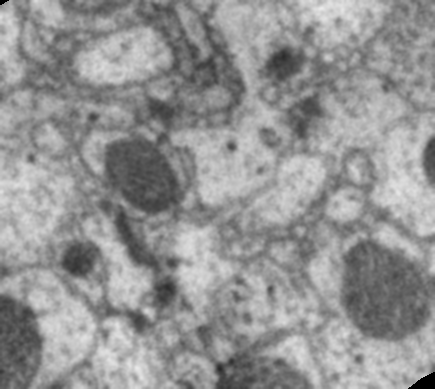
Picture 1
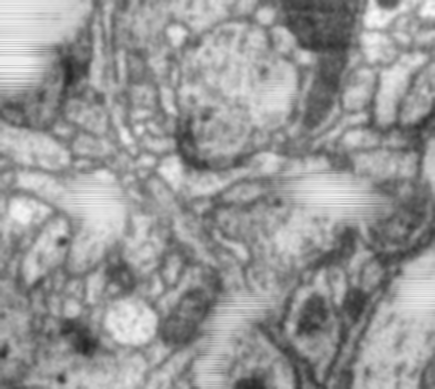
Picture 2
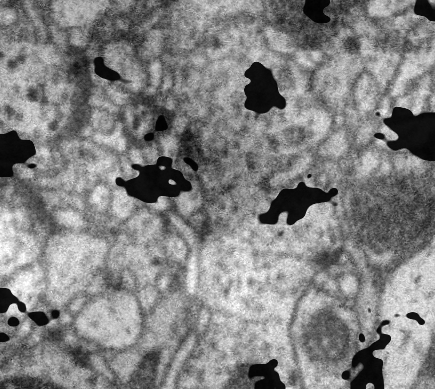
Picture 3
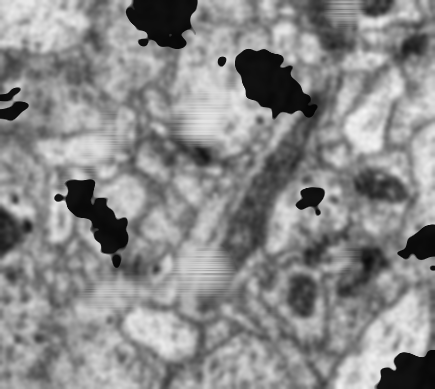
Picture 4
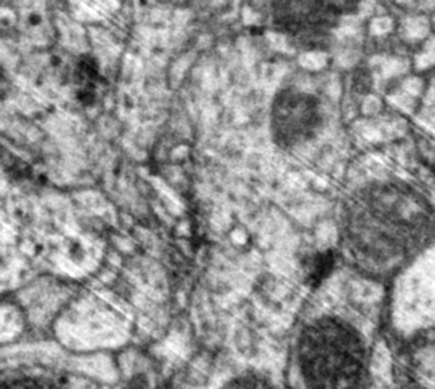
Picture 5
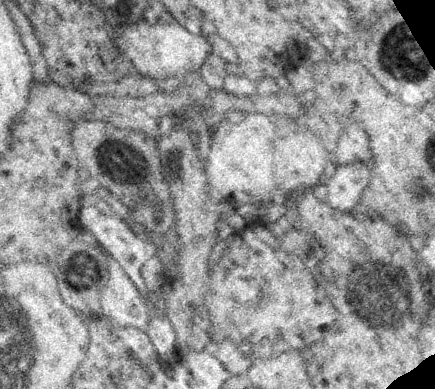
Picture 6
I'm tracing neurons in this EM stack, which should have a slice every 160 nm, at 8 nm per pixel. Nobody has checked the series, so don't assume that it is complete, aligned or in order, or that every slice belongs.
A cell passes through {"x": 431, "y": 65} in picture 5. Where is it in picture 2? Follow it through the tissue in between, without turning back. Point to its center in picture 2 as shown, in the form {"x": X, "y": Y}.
{"x": 394, "y": 80}

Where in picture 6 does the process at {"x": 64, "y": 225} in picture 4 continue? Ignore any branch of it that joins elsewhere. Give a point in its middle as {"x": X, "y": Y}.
{"x": 352, "y": 146}

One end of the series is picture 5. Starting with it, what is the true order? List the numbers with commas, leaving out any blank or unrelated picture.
5, 3, 2, 4, 6, 1

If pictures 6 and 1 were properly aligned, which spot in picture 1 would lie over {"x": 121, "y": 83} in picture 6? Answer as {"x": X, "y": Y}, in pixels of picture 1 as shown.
{"x": 120, "y": 84}

